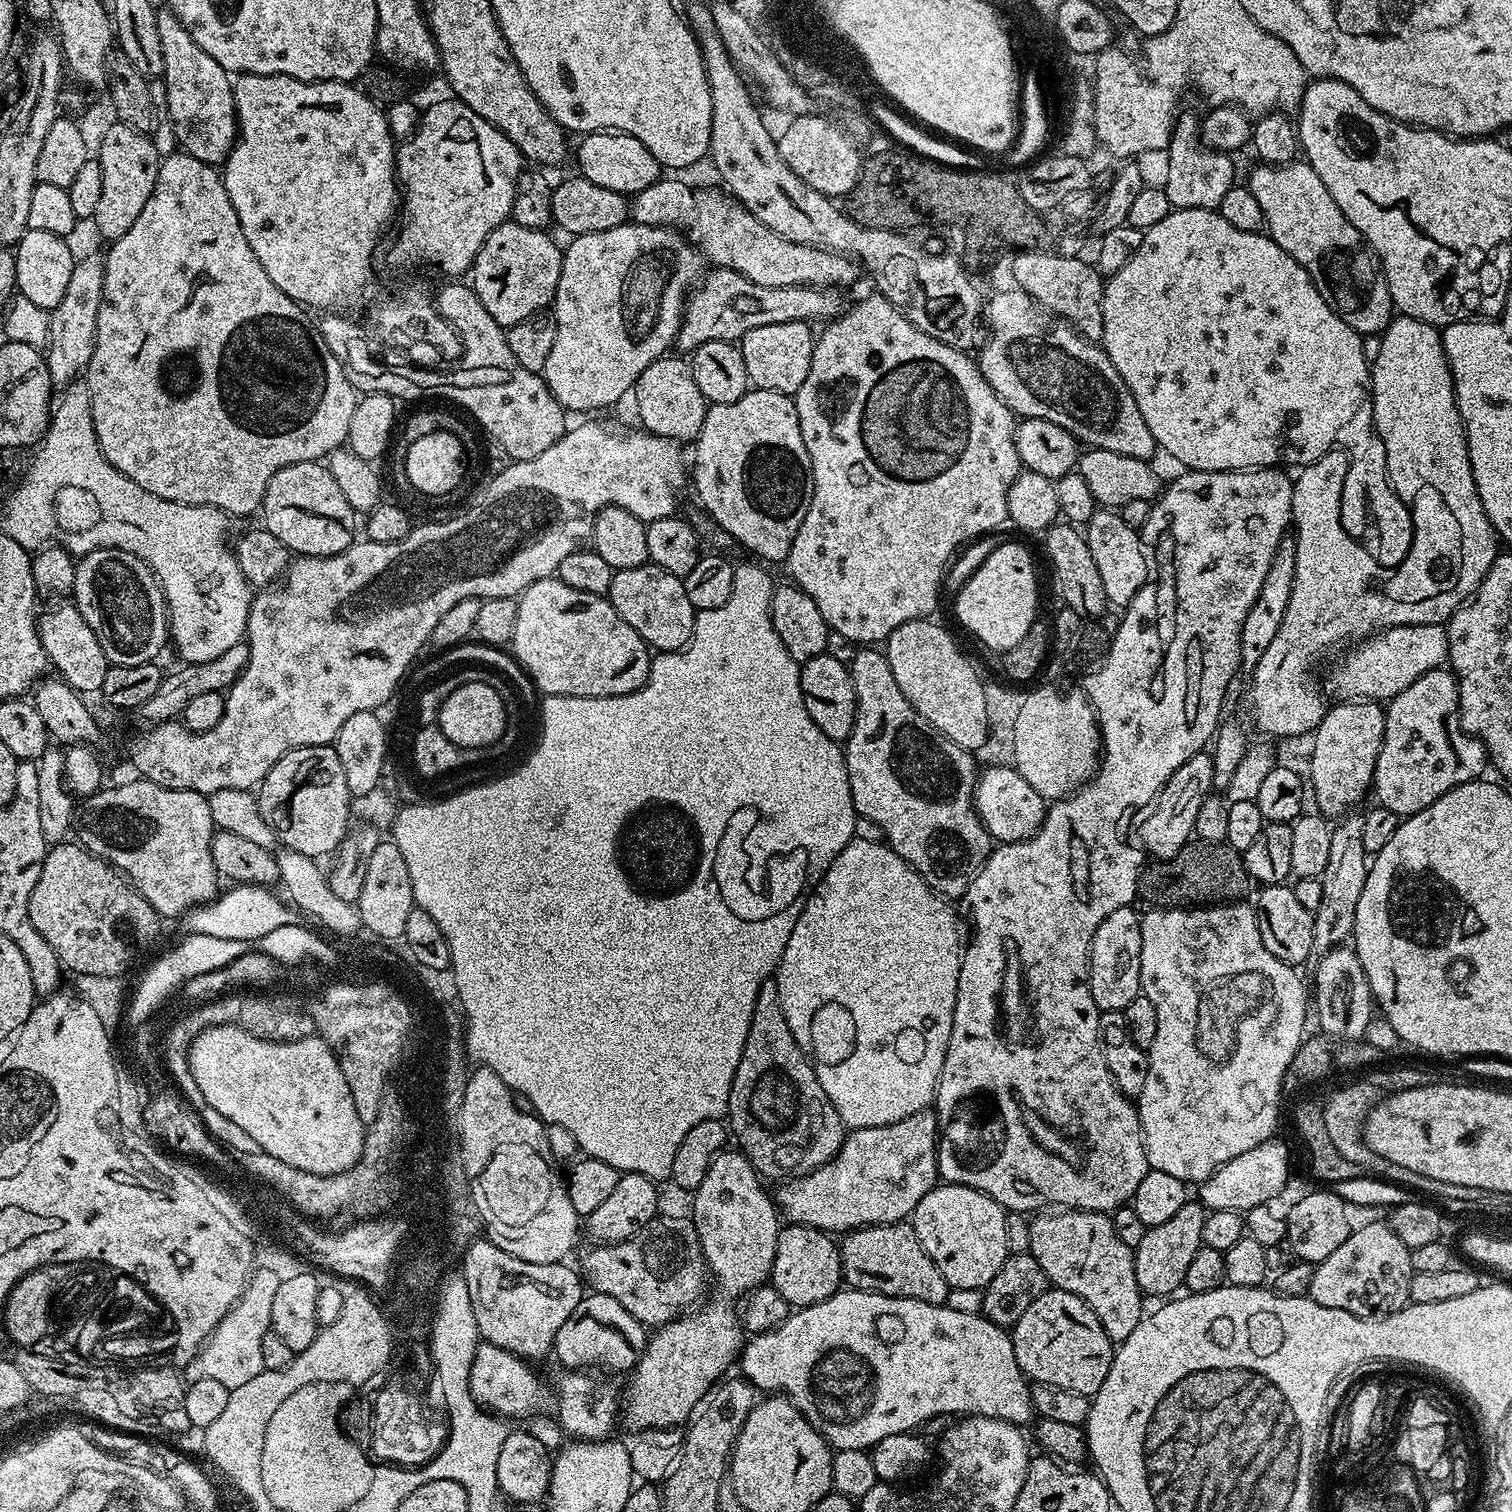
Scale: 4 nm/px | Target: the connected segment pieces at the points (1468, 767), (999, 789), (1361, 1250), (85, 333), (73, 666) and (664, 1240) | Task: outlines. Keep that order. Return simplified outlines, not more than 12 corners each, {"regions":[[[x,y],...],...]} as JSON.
{"regions":[[[1441,666],[1387,701],[1372,788],[1401,818],[1485,775]],[[1015,767],[983,769],[976,813],[993,841],[1029,840],[1046,811]],[[1391,1223],[1353,1227],[1308,1295],[1364,1321],[1409,1303],[1412,1249]],[[99,255],[72,265],[46,359],[63,390],[87,369],[103,296]],[[75,603],[39,613],[48,663],[75,692],[99,693],[110,667]],[[657,1214],[578,1268],[645,1326],[699,1305],[710,1280],[687,1215]]]}

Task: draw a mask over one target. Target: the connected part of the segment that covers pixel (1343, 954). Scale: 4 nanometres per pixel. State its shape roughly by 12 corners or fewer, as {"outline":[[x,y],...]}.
{"outline":[[1355,947],[1315,963],[1314,1016],[1337,1041],[1363,1041],[1374,1018]]}

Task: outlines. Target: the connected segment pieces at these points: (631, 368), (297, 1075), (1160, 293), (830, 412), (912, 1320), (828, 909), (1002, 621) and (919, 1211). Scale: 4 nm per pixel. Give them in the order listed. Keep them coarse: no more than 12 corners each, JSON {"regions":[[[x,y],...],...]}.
{"regions":[[[676,228],[572,236],[542,375],[618,403],[673,347],[706,261]],[[236,1022],[187,1049],[203,1103],[320,1176],[363,1157],[320,1040]],[[1178,208],[1102,351],[1194,472],[1312,464],[1365,337],[1264,232]],[[885,296],[794,397],[786,561],[857,646],[1008,520],[1017,417]],[[841,1290],[743,1379],[836,1450],[935,1416],[1034,1420],[1011,1335]],[[853,838],[774,973],[849,1129],[935,1101],[955,910]],[[997,543],[956,616],[1002,654],[1038,619],[1036,564]],[[937,1183],[910,1223],[949,1288],[983,1290],[1010,1255],[1005,1209]]]}

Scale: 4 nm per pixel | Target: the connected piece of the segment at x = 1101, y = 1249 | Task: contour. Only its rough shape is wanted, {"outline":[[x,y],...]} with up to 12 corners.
{"outline":[[1107,1213],[1038,1214],[1027,1249],[1119,1344],[1144,1317]]}

